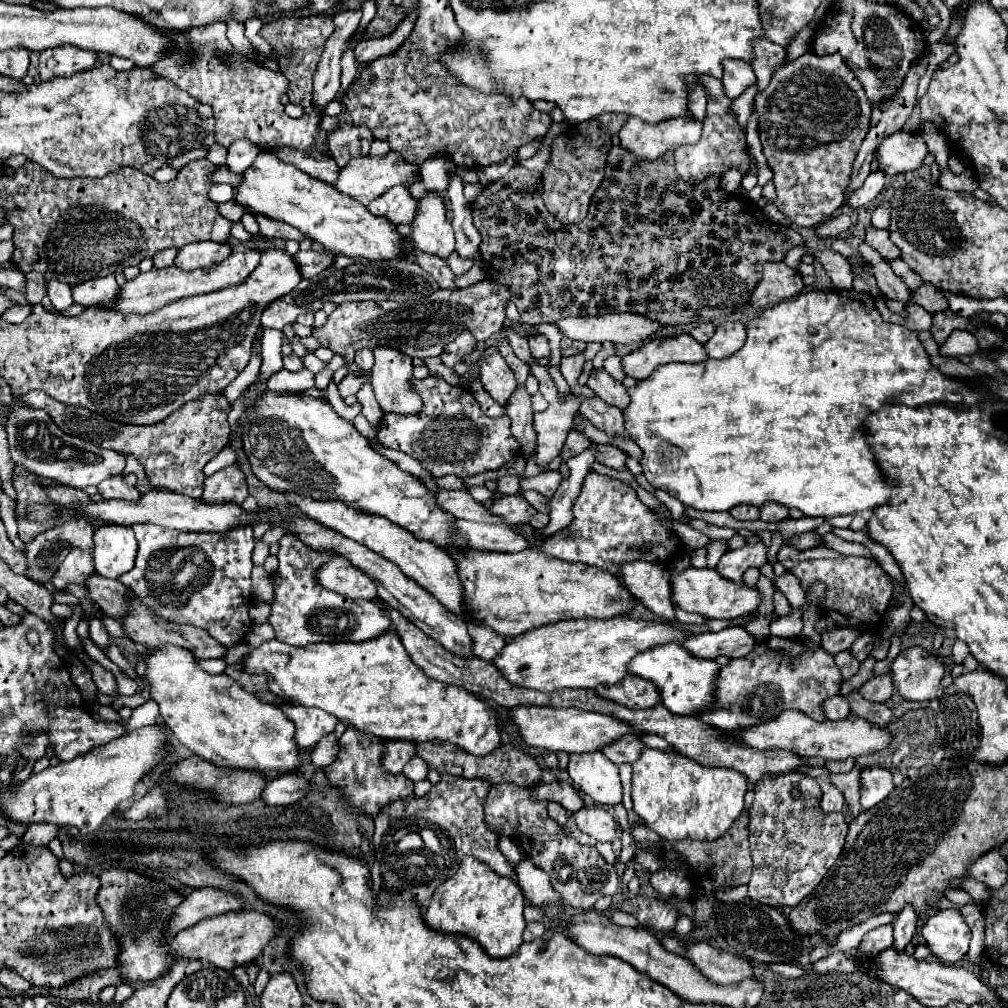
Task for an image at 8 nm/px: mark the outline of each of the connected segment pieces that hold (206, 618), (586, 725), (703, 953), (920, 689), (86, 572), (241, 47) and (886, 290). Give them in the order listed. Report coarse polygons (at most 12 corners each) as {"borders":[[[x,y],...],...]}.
{"borders":[[[132,526],[118,580],[222,646],[252,620],[254,534]],[[510,708],[528,746],[596,752],[626,732],[578,708]],[[706,942],[688,944],[686,958],[720,984],[756,978],[746,958]],[[920,646],[892,662],[906,700],[932,700],[944,664]],[[74,548],[60,564],[54,586],[84,584],[94,572],[88,550]],[[226,20],[228,40],[238,52],[250,56],[256,48],[246,40],[242,24]],[[868,244],[858,248],[872,264],[880,292],[908,302],[910,288]]]}

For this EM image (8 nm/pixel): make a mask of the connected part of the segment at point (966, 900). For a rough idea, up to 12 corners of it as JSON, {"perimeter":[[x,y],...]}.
{"perimeter":[[949,889],[945,897],[955,904],[971,904],[969,893]]}

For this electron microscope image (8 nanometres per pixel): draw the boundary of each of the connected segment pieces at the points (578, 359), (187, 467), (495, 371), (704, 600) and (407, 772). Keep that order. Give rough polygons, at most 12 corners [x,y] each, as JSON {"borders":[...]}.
{"borders":[[[584,354],[562,358],[560,370],[573,394],[596,396],[588,386],[578,383]],[[38,390],[70,436],[134,454],[154,488],[200,498],[230,404],[200,396],[162,424],[116,424]],[[496,352],[480,360],[484,390],[502,406],[516,378]],[[710,568],[670,578],[672,604],[732,620],[758,610],[760,594]],[[414,756],[402,772],[408,780],[418,782],[428,774],[428,764]]]}

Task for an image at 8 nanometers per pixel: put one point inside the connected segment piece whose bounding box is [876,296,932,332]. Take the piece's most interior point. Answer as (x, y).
(916, 318)

